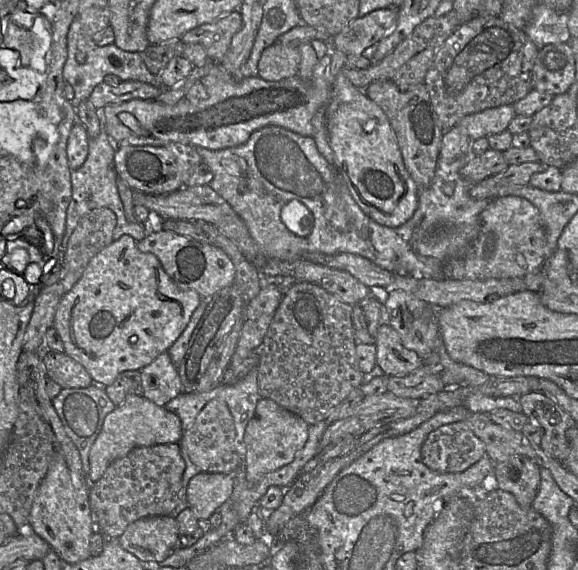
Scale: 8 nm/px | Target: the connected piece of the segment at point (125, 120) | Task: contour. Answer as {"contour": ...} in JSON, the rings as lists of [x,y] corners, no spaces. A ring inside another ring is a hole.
{"contour":[[[329,53],[319,59],[310,81],[304,81],[298,76],[280,81],[267,81],[259,76],[235,81],[223,66],[215,64],[200,79],[206,88],[207,98],[198,102],[182,99],[174,105],[143,99],[108,104],[100,112],[104,130],[115,146],[164,146],[180,142],[210,150],[239,146],[254,131],[265,126],[279,126],[312,137],[312,118],[327,106],[331,98],[330,61]]]}

